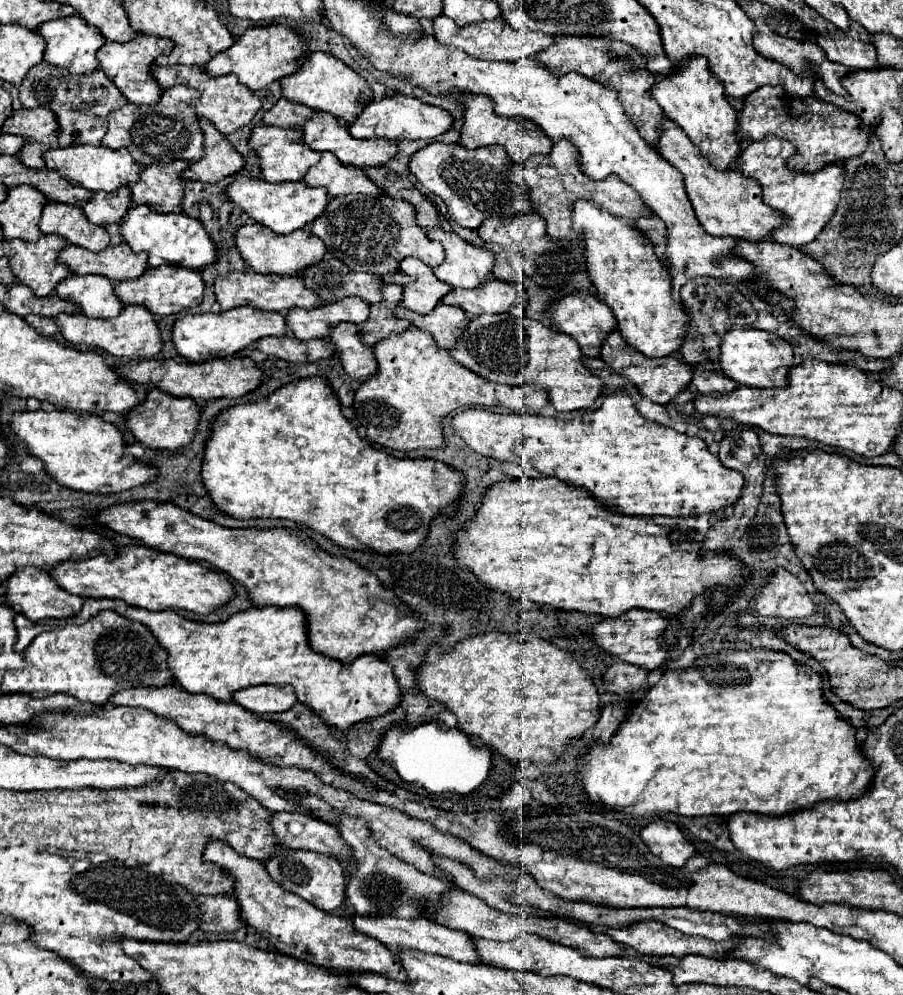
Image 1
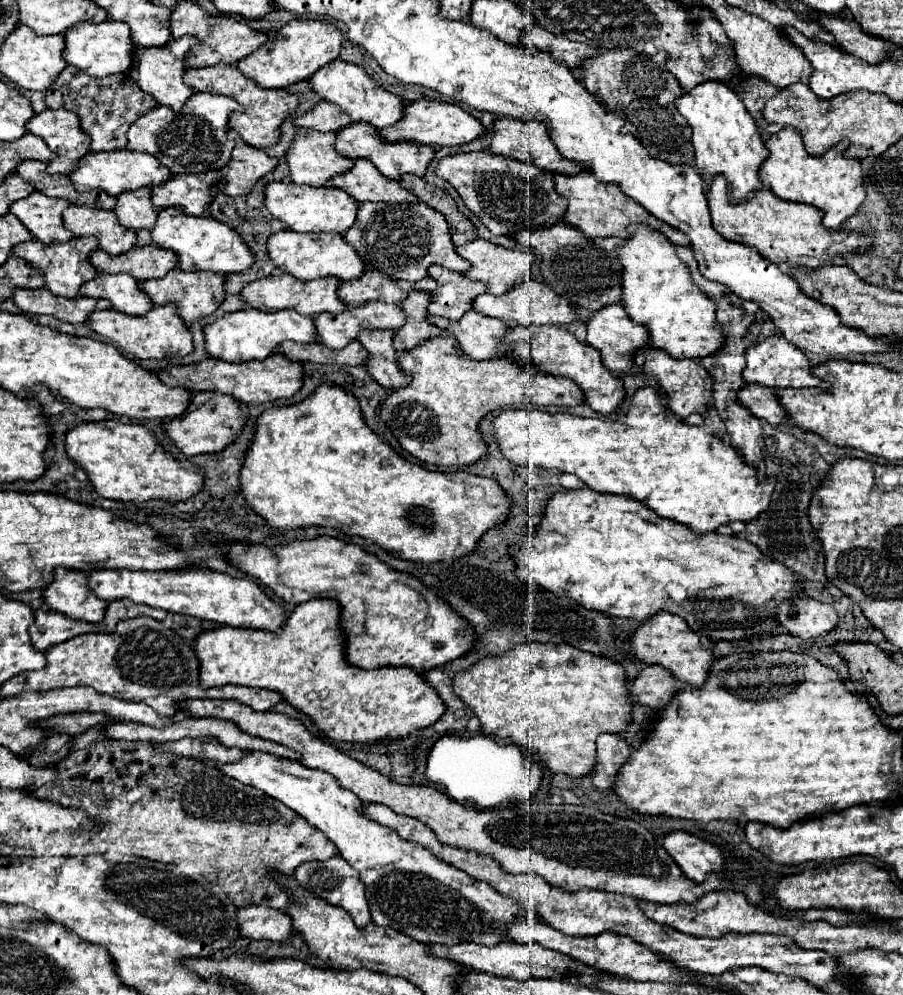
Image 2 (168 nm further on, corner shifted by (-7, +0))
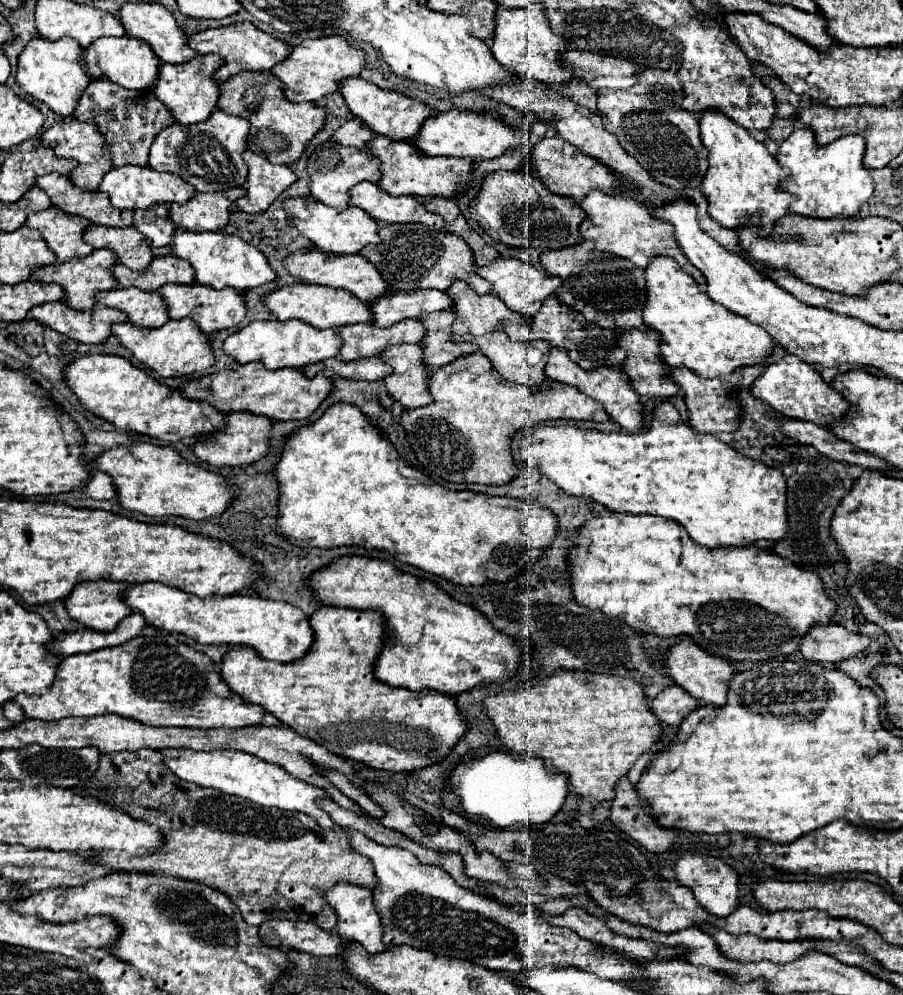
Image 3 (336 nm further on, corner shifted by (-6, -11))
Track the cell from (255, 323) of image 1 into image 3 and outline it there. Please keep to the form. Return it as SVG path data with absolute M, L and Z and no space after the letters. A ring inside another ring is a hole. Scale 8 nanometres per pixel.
M253 321L241 331L227 337L223 343L227 355L235 357L237 363L261 361L267 369L283 369L283 367L307 367L317 361L337 357L341 351L341 337L333 329L315 329L303 321Z

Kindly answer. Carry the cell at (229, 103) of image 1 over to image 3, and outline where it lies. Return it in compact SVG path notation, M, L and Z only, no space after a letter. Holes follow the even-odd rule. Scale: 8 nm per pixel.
M243 71L221 83L217 107L229 115L245 117L251 123L251 137L259 137L259 145L249 141L249 149L279 165L295 163L303 155L307 143L325 127L327 119L327 111L317 103L291 103L285 97L283 83L267 71Z

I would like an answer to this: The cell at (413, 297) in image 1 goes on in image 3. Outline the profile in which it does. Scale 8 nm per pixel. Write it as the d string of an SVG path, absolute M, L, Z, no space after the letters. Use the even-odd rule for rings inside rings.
M455 281L449 291L451 299L455 301L457 321L453 325L455 335L473 333L473 335L485 335L489 331L495 331L499 323L529 323L527 317L509 311L505 303L501 303L495 295L477 295L473 287L465 281Z

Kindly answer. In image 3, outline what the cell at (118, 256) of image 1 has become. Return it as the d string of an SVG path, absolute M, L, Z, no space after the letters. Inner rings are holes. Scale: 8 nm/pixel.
M175 255L155 257L147 271L131 271L129 267L117 263L111 269L119 287L137 287L141 291L159 291L167 283L193 285L193 267Z

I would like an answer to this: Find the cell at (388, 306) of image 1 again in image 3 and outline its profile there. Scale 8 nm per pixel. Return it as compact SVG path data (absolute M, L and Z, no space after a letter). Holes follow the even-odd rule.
M437 311L431 315L421 315L421 323L427 327L427 335L423 341L423 361L427 363L427 367L437 369L445 363L453 363L453 359L461 355L477 351L475 345L471 345L469 349L457 349L455 343L451 343L451 325L455 323L455 319L455 311Z

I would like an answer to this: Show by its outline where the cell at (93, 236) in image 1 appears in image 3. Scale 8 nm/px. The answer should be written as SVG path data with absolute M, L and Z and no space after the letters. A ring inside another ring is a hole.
M91 225L83 237L95 249L117 251L119 263L127 265L133 271L149 269L149 263L153 261L153 253L145 243L145 235L141 235L135 227L115 229L105 225Z

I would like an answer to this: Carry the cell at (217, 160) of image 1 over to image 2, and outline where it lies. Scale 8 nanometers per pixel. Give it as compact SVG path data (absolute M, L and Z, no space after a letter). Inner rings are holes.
M228 130L228 136L230 140L236 142L236 146L232 150L230 162L224 168L224 178L220 180L224 184L224 194L228 196L248 194L256 180L274 170L276 158L270 158L264 150L246 144L234 130Z

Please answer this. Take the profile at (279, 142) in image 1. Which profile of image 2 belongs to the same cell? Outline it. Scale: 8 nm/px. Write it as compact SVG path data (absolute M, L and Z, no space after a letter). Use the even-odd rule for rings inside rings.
M298 128L288 152L284 154L284 160L286 160L288 168L290 168L290 180L294 184L298 184L298 186L302 186L302 184L324 186L326 180L332 178L334 174L350 170L352 160L346 158L346 156L340 156L334 150L334 146L332 146L334 140L336 140L336 136L330 134L330 132L324 134L324 132L316 132L316 130L310 130L310 128Z

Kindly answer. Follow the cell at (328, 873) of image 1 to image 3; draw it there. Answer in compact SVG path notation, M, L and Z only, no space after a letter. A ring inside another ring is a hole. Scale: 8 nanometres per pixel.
M339 883L327 893L329 905L339 917L339 937L361 943L369 953L385 951L381 917L375 911L373 895L365 887Z

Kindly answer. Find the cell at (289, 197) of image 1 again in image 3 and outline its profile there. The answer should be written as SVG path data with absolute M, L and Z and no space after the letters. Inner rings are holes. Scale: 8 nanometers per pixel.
M293 197L285 201L285 213L291 217L291 221L295 223L295 227L307 237L311 239L311 243L315 243L315 247L319 247L321 251L327 253L337 253L337 255L353 255L359 253L365 245L371 243L381 243L379 235L377 235L377 221L367 215L363 209L351 205L345 211L335 211L335 207L329 207L313 197Z

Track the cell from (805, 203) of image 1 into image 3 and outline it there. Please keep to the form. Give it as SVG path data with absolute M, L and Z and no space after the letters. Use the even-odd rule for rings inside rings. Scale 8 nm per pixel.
M807 127L795 129L779 147L777 163L787 167L791 173L781 183L781 189L795 195L797 201L791 205L791 213L805 217L855 217L861 205L873 195L875 183L871 171L863 165L865 139L861 135L847 135L827 145L815 143L815 133Z

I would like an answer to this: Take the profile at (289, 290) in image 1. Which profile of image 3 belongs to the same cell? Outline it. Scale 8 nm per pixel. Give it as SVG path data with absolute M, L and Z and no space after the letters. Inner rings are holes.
M287 285L277 291L271 291L265 297L265 305L269 311L279 319L279 321L289 321L289 319L299 319L305 321L317 329L339 329L345 325L353 323L371 323L373 321L373 311L369 311L369 305L361 303L353 293L345 289L333 289L325 285Z

